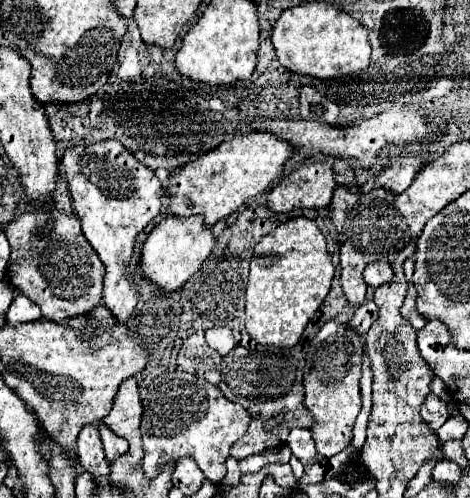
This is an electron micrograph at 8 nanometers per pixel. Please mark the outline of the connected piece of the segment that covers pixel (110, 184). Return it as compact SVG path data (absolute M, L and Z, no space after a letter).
M115 139L67 149L61 159L61 171L71 191L73 211L81 219L83 235L107 269L103 305L109 307L117 321L125 323L139 301L139 285L135 285L131 273L133 247L137 235L159 215L165 189L157 175Z

